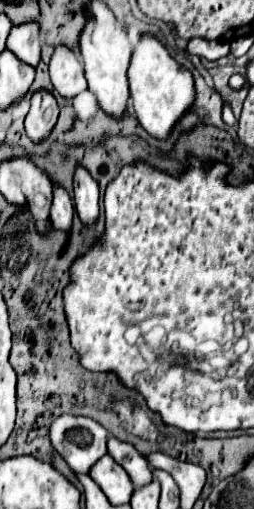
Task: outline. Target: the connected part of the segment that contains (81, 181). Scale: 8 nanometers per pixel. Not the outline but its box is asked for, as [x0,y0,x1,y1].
[74,165,98,223]

